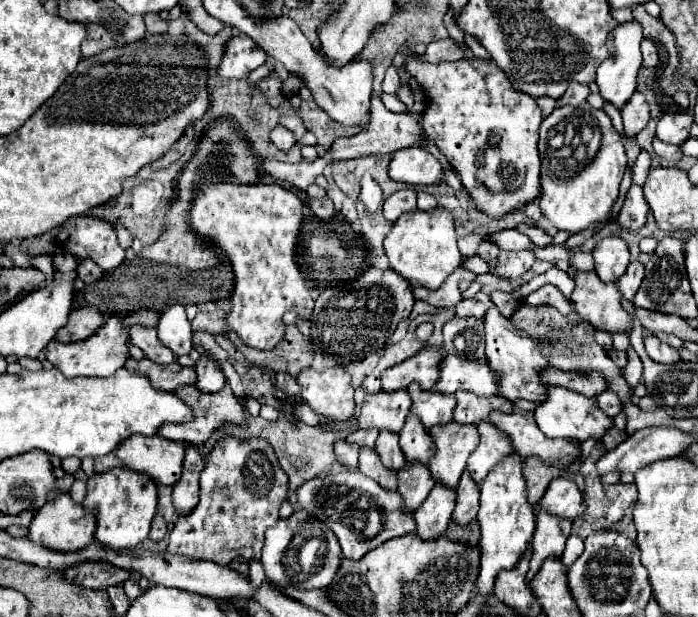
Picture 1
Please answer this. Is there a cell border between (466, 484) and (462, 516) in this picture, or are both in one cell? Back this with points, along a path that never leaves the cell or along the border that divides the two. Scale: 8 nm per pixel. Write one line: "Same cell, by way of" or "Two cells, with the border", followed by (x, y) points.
Same cell, by way of (465, 500)

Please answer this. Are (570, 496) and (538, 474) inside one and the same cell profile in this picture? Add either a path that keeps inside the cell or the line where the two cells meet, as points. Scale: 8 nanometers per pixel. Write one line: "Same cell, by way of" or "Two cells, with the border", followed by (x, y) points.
Two cells, with the border (534, 505), (537, 504), (539, 500), (541, 500), (542, 495), (545, 493), (547, 486), (551, 483), (551, 480), (560, 477)

